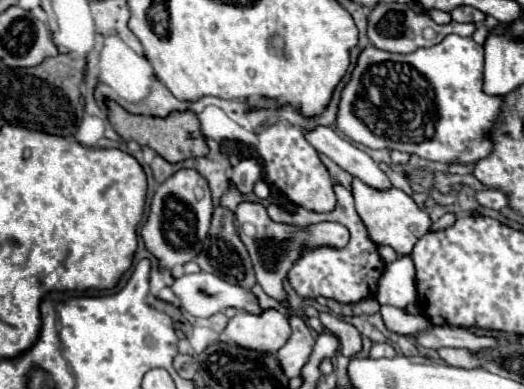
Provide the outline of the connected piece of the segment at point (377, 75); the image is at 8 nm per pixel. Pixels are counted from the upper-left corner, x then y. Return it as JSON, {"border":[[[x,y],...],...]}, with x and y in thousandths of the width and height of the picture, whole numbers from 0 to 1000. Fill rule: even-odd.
{"border":[[[851,90],[840,111],[824,116],[824,121],[809,121],[798,126],[790,136],[779,141],[763,141],[763,136],[740,136],[729,126],[718,126],[710,116],[695,121],[683,141],[679,172],[668,188],[668,203],[660,213],[660,224],[653,229],[649,244],[649,265],[645,265],[645,290],[641,290],[641,326],[676,368],[691,368],[706,383],[760,383],[771,393],[790,393],[798,404],[821,409],[821,414],[836,414],[836,419],[912,419],[916,409],[927,409],[939,388],[943,388],[943,332],[947,332],[947,311],[954,306],[958,290],[958,270],[962,270],[962,249],[954,244],[931,244],[920,229],[924,219],[924,121],[912,116],[901,95],[878,95],[878,90]]]}

